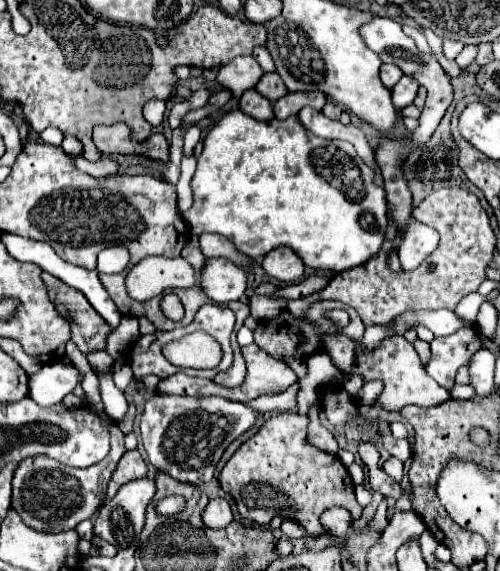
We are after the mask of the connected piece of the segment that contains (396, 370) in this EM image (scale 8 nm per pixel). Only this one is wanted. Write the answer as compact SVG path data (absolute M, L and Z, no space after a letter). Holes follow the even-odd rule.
M404 336L388 338L370 356L368 354L362 356L362 350L356 350L354 364L352 364L352 374L364 376L364 382L374 380L374 378L382 380L384 382L384 390L378 396L378 404L384 406L384 408L388 408L388 410L402 410L408 404L430 408L430 406L438 406L438 404L442 404L442 402L446 402L450 398L450 394L442 386L438 386L438 382L434 378L430 378L426 374L426 368L422 366L422 362L420 362L414 346L410 342L406 342ZM366 366L370 370L366 370Z

